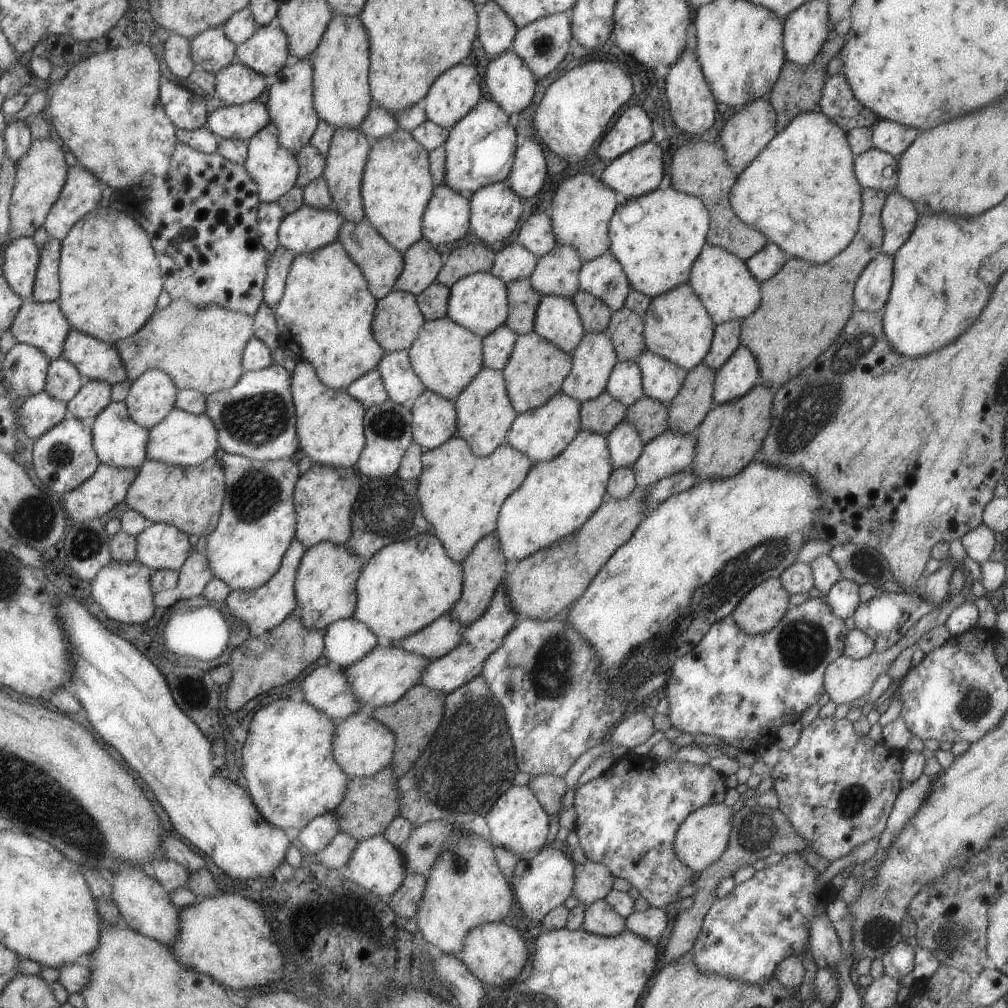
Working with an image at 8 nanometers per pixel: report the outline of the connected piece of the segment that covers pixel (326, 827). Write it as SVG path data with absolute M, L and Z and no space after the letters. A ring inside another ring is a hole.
M331 811L313 818L304 828L299 830L297 838L299 843L315 856L331 843L338 831L336 815Z

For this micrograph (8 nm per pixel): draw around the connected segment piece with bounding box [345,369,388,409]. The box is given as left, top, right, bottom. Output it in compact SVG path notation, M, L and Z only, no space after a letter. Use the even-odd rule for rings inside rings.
M369 370L357 380L353 380L345 390L353 400L357 400L364 409L369 406L379 406L381 402L388 399L387 392L383 388L380 374L377 370Z

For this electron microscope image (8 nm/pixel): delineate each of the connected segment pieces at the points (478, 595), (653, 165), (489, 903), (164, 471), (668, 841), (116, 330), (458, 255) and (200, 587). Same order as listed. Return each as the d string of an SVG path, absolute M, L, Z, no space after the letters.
M487 534L473 546L469 555L460 564L462 567L462 592L449 613L461 625L467 626L476 622L488 608L496 588L506 574L506 559L499 548L497 538L493 534Z
M647 140L615 158L601 172L599 179L620 199L630 199L656 190L662 177L661 148Z
M478 836L477 839L474 837L458 839L453 845L450 845L446 850L443 850L443 852L440 853L439 859L435 860L435 864L433 864L433 868L429 870L427 876L424 876L423 896L421 896L419 904L417 904L417 932L425 943L432 944L441 952L454 956L461 950L461 946L463 946L463 938L465 938L467 930L471 930L471 928L479 926L479 924L507 921L507 914L509 914L511 904L513 904L513 894L511 894L511 890L509 890L509 883L505 882L505 878L503 878L503 874L501 873L501 870L499 870L497 862L494 860L492 850L493 846L487 839Z
M213 455L202 464L179 467L145 460L125 496L129 509L139 512L151 523L167 523L189 536L209 536L216 528L224 498L224 473Z
M626 754L612 764L601 776L575 788L573 809L577 814L574 831L579 837L579 846L586 860L601 864L611 872L611 876L626 880L639 892L650 907L664 907L678 901L677 894L685 886L690 886L693 872L677 860L673 852L673 838L679 824L701 806L719 804L727 790L725 777L708 765L695 765L679 760L653 762L646 756Z
M110 204L106 208L98 205L95 210L87 212L87 216L79 218L77 223L71 226L60 244L57 302L70 328L111 344L138 332L155 312L157 298L162 290L162 274L156 263L149 236L143 228L140 228L131 216L123 214L117 205Z
M465 244L449 252L445 264L442 264L434 282L448 289L459 278L477 272L490 272L495 254L483 244Z
M191 551L178 571L178 582L176 588L179 589L179 592L181 593L181 599L189 599L190 597L201 595L207 582L209 582L212 577L212 571L210 570L205 553Z

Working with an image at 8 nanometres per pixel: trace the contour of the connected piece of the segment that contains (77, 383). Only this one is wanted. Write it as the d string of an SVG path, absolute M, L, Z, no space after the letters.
M60 356L49 362L44 392L51 398L66 403L81 389L83 381L75 366Z

